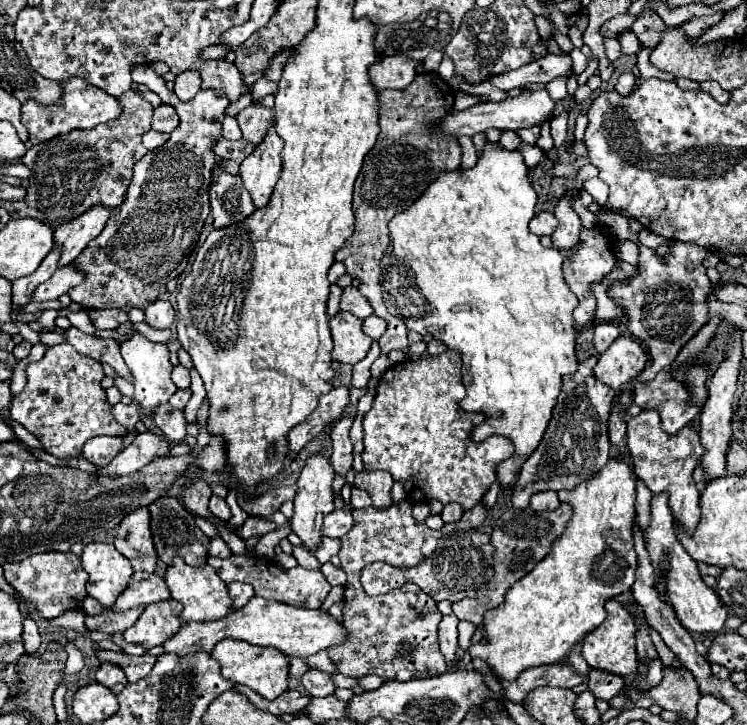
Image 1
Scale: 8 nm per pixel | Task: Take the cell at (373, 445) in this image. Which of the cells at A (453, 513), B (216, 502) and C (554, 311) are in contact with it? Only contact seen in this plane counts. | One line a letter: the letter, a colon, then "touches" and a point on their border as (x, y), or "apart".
A: touches (455, 503)
B: apart
C: touches (481, 413)

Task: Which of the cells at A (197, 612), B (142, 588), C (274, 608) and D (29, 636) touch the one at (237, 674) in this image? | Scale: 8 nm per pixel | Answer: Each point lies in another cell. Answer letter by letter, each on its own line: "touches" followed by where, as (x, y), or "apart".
A: apart
B: apart
C: touches (251, 644)
D: apart

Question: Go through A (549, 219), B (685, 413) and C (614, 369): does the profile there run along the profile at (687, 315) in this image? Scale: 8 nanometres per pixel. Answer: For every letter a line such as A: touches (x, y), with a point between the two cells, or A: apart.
A: apart
B: touches (653, 378)
C: touches (641, 343)

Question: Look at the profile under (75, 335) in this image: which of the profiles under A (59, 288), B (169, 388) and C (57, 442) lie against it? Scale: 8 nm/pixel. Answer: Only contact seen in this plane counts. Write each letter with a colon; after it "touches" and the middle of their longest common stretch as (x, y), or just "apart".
A: apart
B: touches (125, 362)
C: touches (84, 354)

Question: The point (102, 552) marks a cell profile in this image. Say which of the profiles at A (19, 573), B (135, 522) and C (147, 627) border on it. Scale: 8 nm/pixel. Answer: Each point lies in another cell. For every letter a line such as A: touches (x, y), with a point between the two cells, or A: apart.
A: touches (85, 573)
B: touches (123, 555)
C: apart

